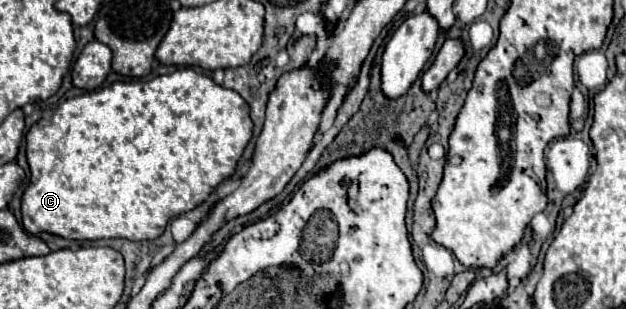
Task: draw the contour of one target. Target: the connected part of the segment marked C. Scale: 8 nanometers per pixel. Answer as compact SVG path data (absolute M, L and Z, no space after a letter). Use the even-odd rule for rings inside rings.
M181 68L175 70L173 74L157 76L147 82L115 82L111 86L85 92L75 98L67 98L57 110L46 110L37 124L31 126L27 132L27 162L31 168L31 182L29 188L23 194L21 202L22 225L29 234L57 234L61 238L69 240L99 240L99 238L127 238L127 240L155 240L165 232L165 226L171 218L185 214L199 204L203 204L209 194L223 182L227 180L233 172L235 166L251 140L251 130L253 122L249 118L249 104L237 94L235 90L223 88L213 82L211 76L201 74L193 68Z

